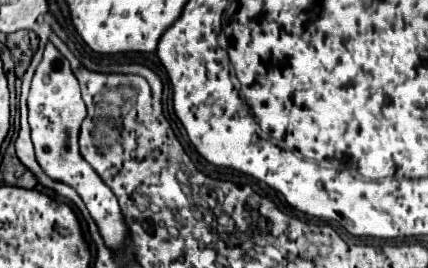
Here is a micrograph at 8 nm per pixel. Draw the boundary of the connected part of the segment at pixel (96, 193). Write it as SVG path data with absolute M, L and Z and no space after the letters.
M48 44L44 50L44 58L36 68L30 96L28 96L28 124L32 128L32 142L36 148L36 160L46 170L48 176L70 184L82 196L90 216L96 220L106 244L112 250L118 250L124 240L124 224L118 208L118 200L114 192L104 184L104 180L96 174L96 170L82 158L78 148L78 132L80 124L86 118L86 106L80 96L80 86L76 76L70 70L68 60Z

